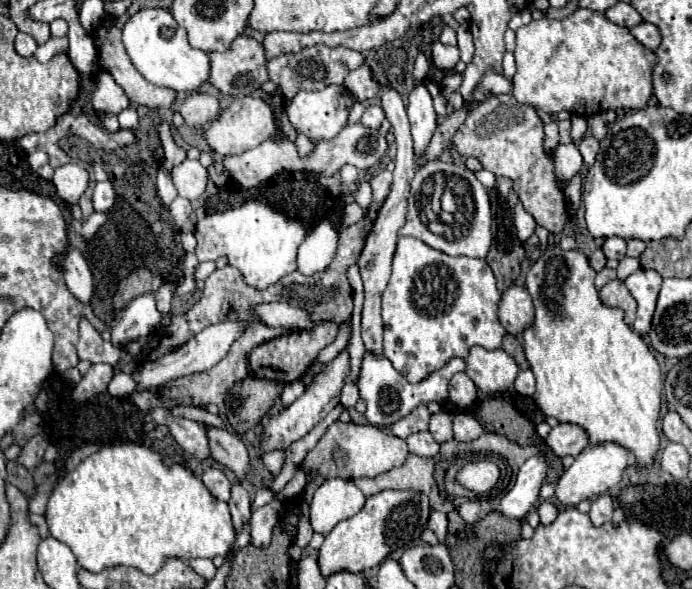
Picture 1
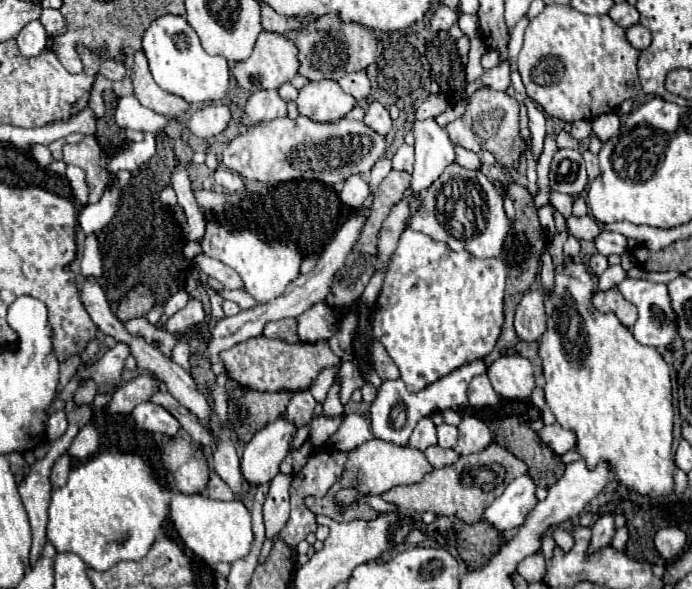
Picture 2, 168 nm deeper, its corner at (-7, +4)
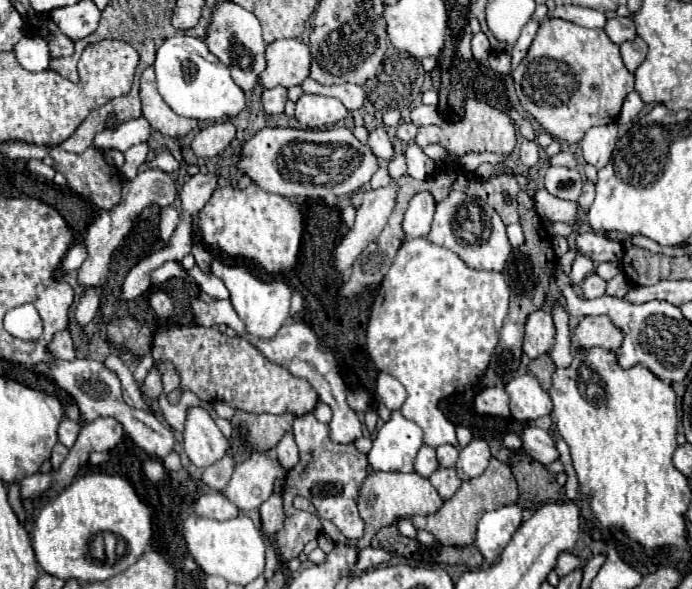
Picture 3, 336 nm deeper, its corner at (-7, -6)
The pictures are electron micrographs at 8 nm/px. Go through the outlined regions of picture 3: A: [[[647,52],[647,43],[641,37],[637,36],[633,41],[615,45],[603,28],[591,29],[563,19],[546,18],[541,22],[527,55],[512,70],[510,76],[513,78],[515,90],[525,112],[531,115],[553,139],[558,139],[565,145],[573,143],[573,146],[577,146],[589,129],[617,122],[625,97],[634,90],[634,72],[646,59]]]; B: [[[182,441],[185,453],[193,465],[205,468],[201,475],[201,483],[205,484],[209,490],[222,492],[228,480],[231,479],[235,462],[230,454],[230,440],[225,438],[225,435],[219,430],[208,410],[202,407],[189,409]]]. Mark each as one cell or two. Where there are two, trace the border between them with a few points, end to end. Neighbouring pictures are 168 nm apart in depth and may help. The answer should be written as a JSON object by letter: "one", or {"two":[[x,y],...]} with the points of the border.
{"A":{"two":[[620,45],[621,60],[633,73]]},"B":{"two":[[229,452],[217,461],[205,468]]}}

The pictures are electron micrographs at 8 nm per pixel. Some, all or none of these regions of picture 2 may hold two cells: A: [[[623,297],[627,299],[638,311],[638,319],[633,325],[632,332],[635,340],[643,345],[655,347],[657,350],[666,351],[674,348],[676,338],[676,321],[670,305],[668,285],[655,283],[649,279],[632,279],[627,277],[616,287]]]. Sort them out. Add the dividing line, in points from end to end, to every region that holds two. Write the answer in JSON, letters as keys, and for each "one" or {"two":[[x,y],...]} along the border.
{"A":"one"}

